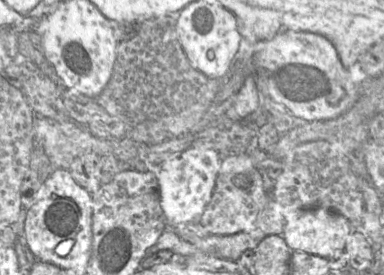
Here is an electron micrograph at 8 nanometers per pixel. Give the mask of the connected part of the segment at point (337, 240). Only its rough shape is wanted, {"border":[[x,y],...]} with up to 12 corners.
{"border":[[326,208],[292,213],[282,236],[292,251],[331,258],[353,232]]}

